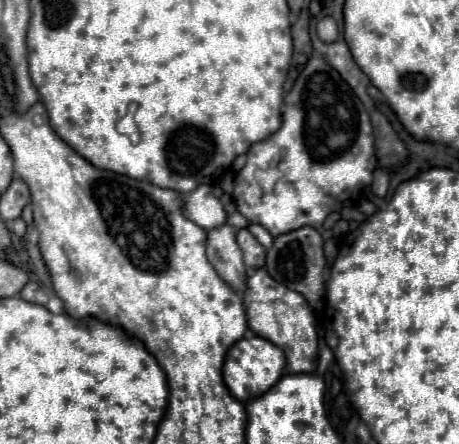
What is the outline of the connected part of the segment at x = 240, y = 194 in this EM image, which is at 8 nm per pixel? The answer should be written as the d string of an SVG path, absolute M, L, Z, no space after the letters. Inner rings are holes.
M314 56L306 64L294 88L284 96L282 128L274 132L274 136L268 136L266 140L252 144L246 156L248 156L246 166L234 178L232 196L236 202L236 210L252 224L264 226L272 236L280 236L282 232L292 232L294 228L302 226L320 228L326 216L332 212L332 208L346 202L350 192L364 190L370 186L372 174L376 170L374 134L370 116L364 110L362 102L352 92L352 88L320 56Z

